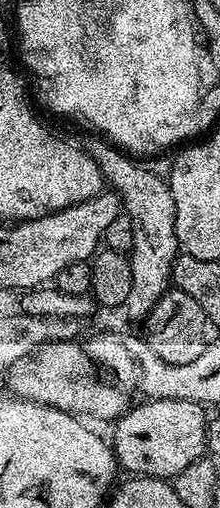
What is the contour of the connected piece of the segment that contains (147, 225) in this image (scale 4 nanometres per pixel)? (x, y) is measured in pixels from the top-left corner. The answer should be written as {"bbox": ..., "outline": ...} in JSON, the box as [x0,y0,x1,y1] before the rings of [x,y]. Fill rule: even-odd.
{"bbox":[87,137,179,321],"outline":[[[93,137],[87,150],[101,167],[106,184],[120,199],[123,213],[131,221],[133,250],[128,252],[131,261],[131,294],[128,295],[124,310],[137,321],[144,320],[149,310],[159,301],[164,291],[170,290],[173,278],[173,263],[177,260],[179,248],[175,233],[175,197],[171,197],[168,178],[156,175],[140,167],[136,158],[110,145],[104,138]]]}

